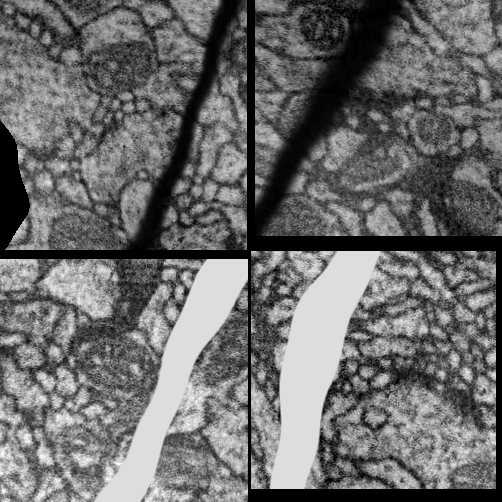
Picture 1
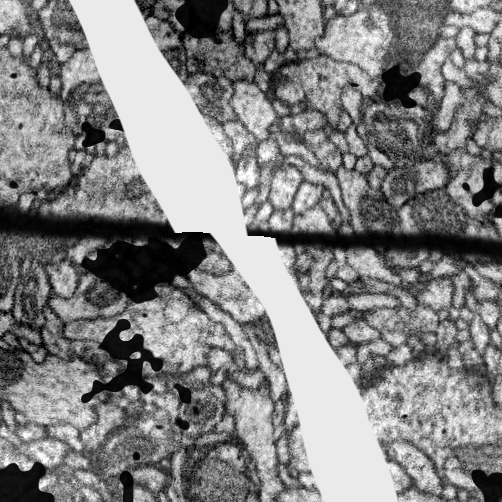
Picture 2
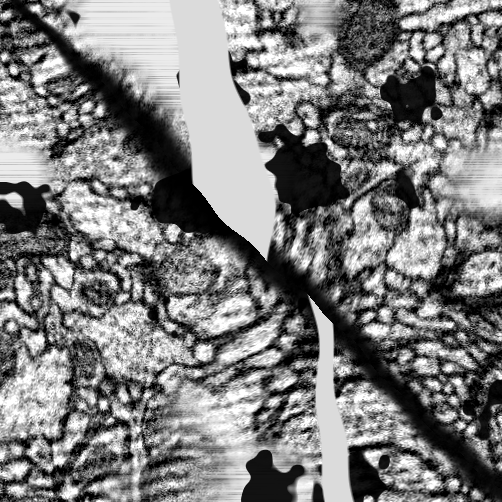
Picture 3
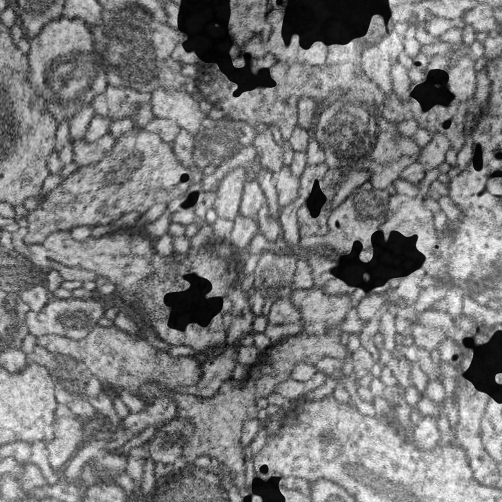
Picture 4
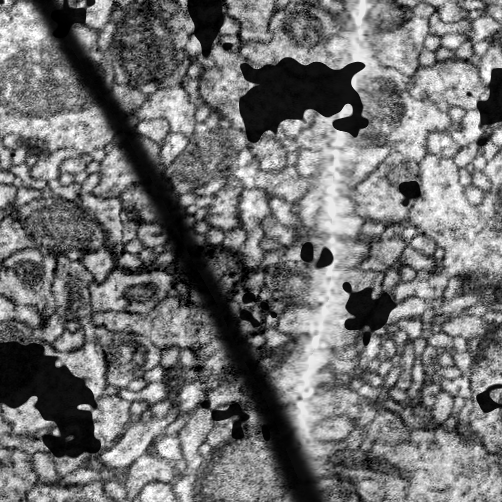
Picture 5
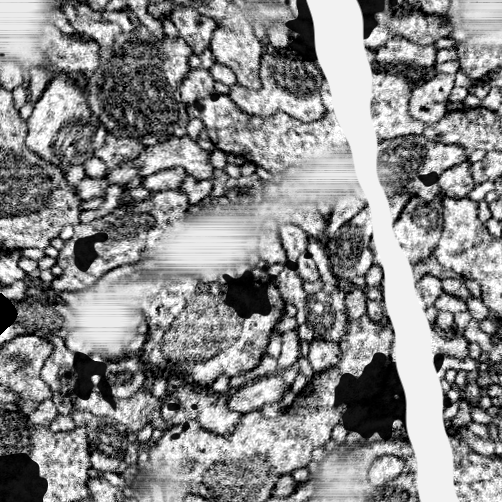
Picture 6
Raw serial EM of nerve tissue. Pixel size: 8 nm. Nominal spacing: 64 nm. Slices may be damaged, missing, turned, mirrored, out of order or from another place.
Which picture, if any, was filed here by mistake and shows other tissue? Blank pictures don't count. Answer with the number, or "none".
none

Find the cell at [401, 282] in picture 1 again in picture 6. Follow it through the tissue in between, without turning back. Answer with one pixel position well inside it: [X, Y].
[423, 294]

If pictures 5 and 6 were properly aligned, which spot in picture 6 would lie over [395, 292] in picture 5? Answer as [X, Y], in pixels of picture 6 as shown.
[437, 334]

